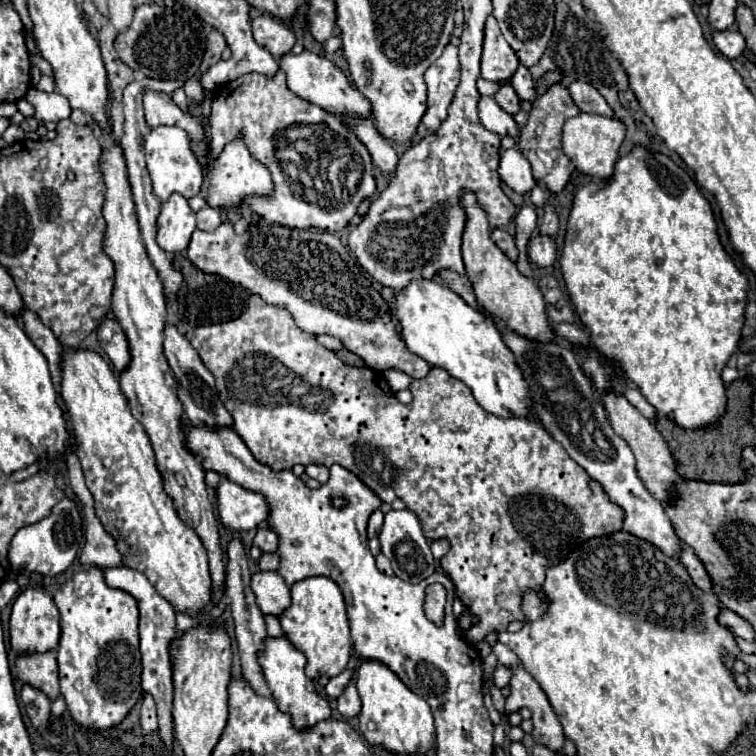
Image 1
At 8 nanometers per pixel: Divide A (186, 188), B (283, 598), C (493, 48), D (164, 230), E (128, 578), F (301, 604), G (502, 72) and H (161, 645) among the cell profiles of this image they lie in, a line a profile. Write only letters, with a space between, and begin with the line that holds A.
A
B
C G
D
E H
F

